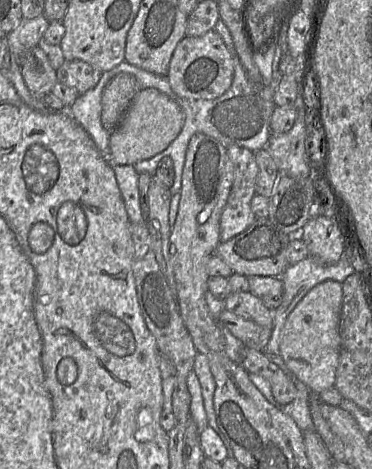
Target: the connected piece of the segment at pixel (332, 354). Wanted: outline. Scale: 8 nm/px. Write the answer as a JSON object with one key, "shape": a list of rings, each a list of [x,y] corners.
{"shape":[[[326,280],[314,286],[288,316],[280,337],[280,353],[287,368],[312,393],[335,386],[339,365],[339,322],[343,301],[342,284]]]}

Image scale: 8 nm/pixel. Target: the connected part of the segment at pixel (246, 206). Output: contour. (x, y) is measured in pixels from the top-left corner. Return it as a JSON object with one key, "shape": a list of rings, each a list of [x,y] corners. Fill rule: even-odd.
{"shape":[[[237,145],[228,146],[227,151],[234,166],[234,180],[221,215],[221,242],[240,234],[257,219],[251,210],[259,173],[255,153]]]}

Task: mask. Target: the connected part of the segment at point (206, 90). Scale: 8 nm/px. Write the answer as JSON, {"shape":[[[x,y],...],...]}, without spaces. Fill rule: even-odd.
{"shape":[[[215,29],[198,37],[185,36],[173,52],[167,74],[176,96],[189,100],[211,100],[222,96],[231,87],[233,77],[233,59]]]}

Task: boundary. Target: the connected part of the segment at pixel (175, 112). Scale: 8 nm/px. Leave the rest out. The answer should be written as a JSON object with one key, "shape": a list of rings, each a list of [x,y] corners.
{"shape":[[[156,88],[142,89],[133,99],[119,126],[110,132],[112,164],[135,165],[162,153],[177,138],[185,122],[185,114],[177,100]]]}

